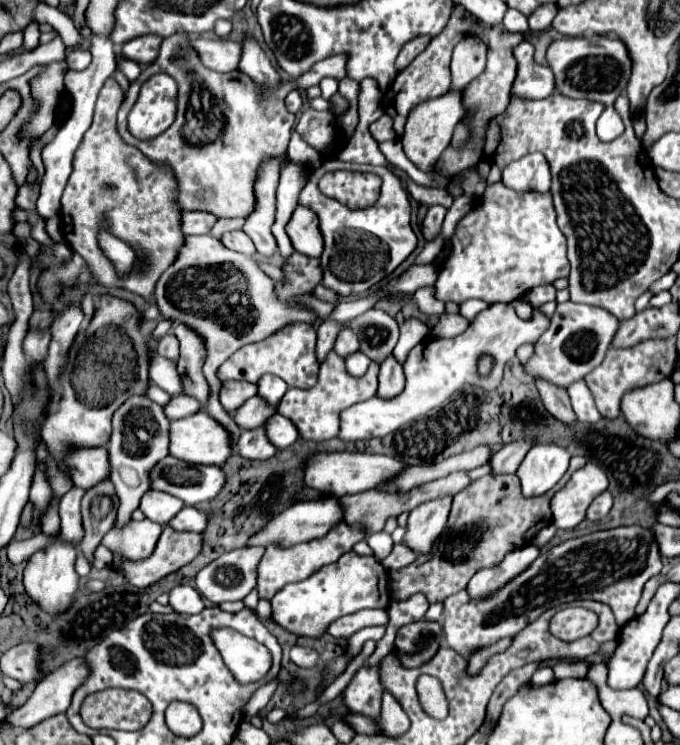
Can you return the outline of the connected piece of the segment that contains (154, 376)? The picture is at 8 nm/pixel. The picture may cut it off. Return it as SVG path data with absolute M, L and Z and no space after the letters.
M157 353L151 355L151 381L161 387L163 391L167 391L171 397L183 395L181 391L181 375L177 375L177 365Z

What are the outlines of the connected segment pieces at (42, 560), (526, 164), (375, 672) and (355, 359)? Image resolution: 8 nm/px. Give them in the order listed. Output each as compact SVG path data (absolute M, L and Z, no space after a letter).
M55 543L49 545L45 551L35 553L27 567L25 567L25 591L33 599L33 603L39 605L41 611L47 615L61 615L61 611L69 609L69 603L73 603L75 593L79 589L79 575L75 571L75 555L77 549L69 543Z
M541 153L525 155L523 159L509 163L503 169L503 183L515 191L537 191L547 193L551 187L551 173L549 163Z
M363 665L357 675L351 679L351 683L343 691L343 703L357 713L377 717L381 713L381 697L385 693L385 687L381 687L381 665Z
M355 351L355 355L351 355L349 361L345 361L345 367L351 377L363 377L367 373L369 363L371 363L371 359L367 355L363 355L363 351Z

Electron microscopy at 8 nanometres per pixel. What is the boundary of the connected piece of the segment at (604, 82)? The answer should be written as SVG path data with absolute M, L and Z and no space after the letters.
M595 35L591 39L565 37L565 39L557 39L551 43L551 47L547 49L547 61L555 73L557 91L567 97L569 97L569 59L579 59L579 63L583 63L583 75L587 77L583 99L599 101L605 107L613 107L615 99L619 95L623 95L623 91L627 89L633 63L631 63L627 47L625 47L625 43L621 43L621 39L611 39L607 35Z

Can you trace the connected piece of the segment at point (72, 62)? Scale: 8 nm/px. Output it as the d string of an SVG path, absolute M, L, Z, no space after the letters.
M73 51L65 61L67 61L69 69L73 69L73 71L83 71L85 67L89 67L91 55L89 55L89 51Z

